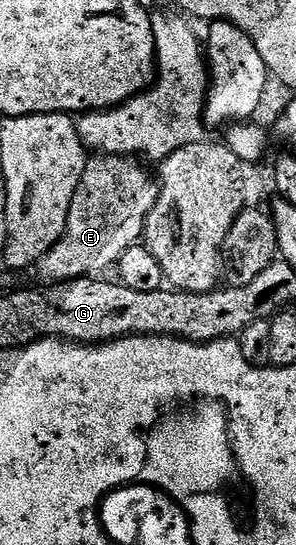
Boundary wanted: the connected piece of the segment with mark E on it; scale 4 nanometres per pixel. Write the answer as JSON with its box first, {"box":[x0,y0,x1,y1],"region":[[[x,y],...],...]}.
{"box":[35,153,159,283],"region":[[[102,153],[86,161],[83,180],[71,200],[65,231],[35,266],[46,283],[100,275],[100,270],[116,267],[127,250],[142,241],[145,221],[157,203],[159,182],[137,162],[140,161],[133,156]]]}

